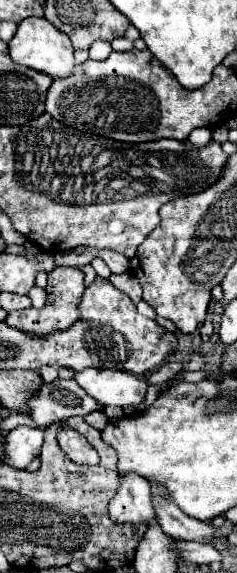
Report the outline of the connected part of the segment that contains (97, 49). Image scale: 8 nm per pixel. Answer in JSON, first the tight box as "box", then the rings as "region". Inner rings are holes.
{"box":[90,41,112,61],"region":[[[96,41],[96,43],[90,47],[90,59],[96,59],[96,61],[106,59],[110,53],[112,53],[112,47],[110,47],[108,41]]]}

